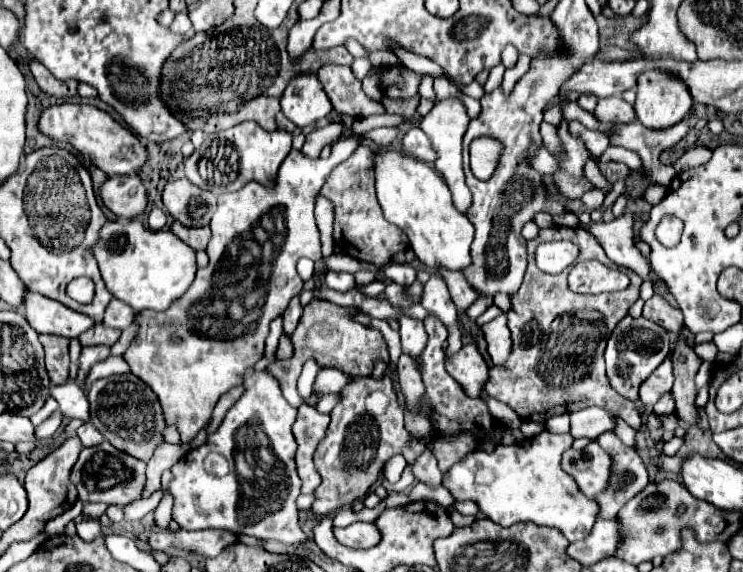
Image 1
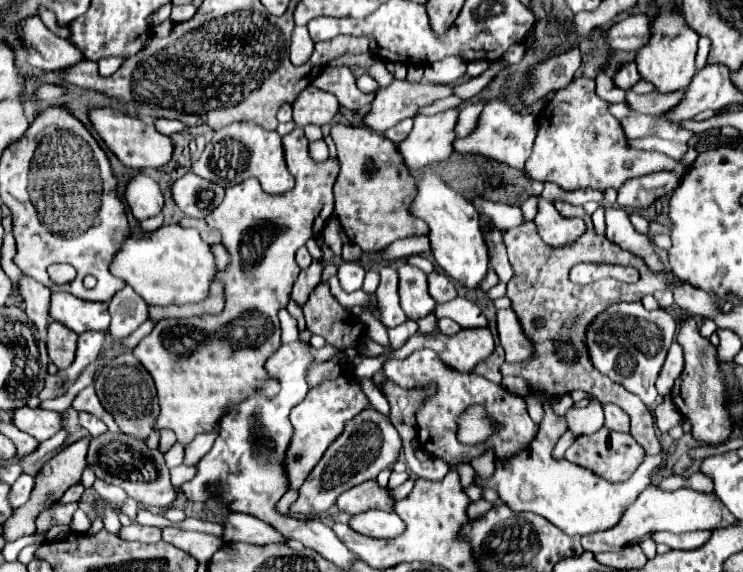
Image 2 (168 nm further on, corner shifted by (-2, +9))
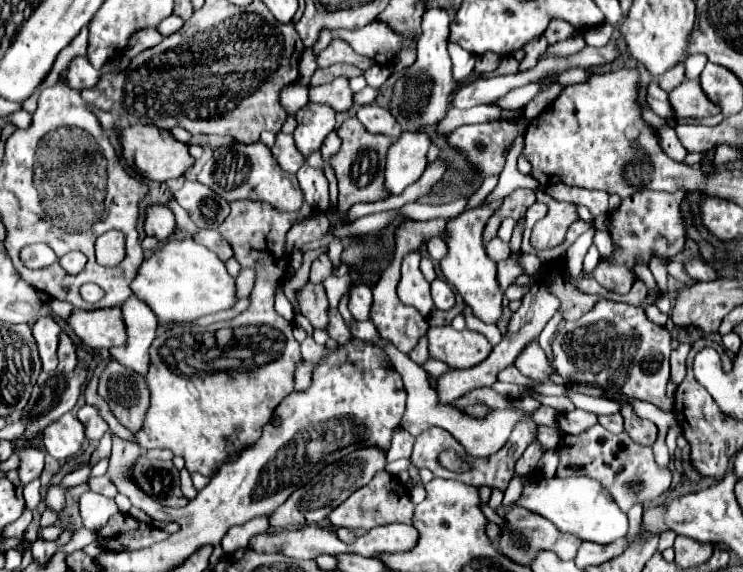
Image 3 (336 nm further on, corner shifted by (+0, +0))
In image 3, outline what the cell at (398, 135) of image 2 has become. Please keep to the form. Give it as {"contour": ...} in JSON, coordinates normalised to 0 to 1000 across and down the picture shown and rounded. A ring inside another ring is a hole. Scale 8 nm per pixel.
{"contour":[[[490,184],[482,191],[479,205],[487,212],[487,219],[498,229],[498,233],[517,233],[528,243],[536,243],[541,226],[538,219],[530,212],[530,205],[522,198],[522,191],[509,187],[509,184]]]}

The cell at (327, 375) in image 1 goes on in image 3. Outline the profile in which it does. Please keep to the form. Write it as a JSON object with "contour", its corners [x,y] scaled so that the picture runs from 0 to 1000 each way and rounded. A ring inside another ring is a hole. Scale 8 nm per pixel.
{"contour":[[[608,568],[579,572],[576,600],[581,628],[598,631],[611,645],[638,642],[649,635],[662,614],[662,603],[649,582],[633,575],[614,579]]]}

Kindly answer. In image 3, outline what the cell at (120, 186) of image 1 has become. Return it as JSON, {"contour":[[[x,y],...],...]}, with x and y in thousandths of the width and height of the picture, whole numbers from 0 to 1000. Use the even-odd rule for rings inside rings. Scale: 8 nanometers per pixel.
{"contour":[[[202,358],[194,400],[202,414],[210,414],[213,421],[223,421],[237,400],[234,372],[218,358]]]}

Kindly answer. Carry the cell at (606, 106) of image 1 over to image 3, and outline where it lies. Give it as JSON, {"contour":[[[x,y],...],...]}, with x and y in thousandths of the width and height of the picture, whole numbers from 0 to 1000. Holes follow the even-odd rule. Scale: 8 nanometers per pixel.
{"contour":[[[921,142],[902,163],[902,180],[910,205],[956,205],[966,201],[969,191],[961,184],[942,152],[942,142]]]}

